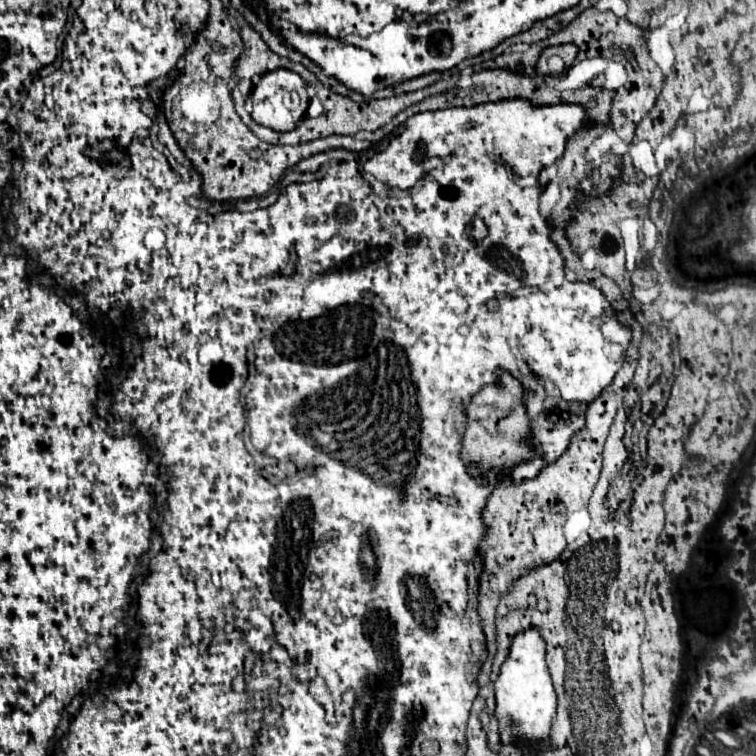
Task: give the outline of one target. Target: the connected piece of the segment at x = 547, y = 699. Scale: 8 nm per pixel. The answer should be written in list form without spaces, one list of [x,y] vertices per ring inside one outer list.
[[[532,628],[514,638],[510,656],[502,664],[500,676],[496,680],[496,716],[500,720],[500,736],[504,742],[518,736],[542,742],[544,746],[554,712],[556,692],[544,662],[544,638],[536,628]]]

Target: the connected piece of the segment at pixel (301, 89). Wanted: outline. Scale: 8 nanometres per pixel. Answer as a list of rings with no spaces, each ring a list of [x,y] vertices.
[[[274,70],[266,72],[266,76],[254,86],[250,92],[250,102],[252,102],[252,118],[278,132],[290,132],[296,128],[300,118],[304,118],[306,108],[308,108],[308,94],[306,94],[306,82],[292,70]]]

